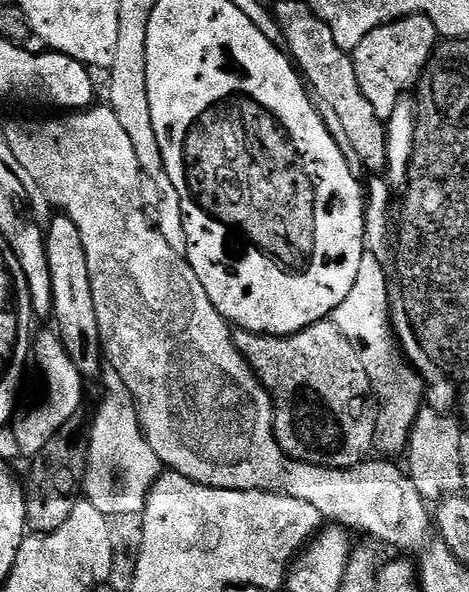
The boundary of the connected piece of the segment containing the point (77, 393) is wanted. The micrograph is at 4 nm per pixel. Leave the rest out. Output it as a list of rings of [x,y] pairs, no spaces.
[[[49,330],[35,337],[34,340],[34,364],[40,367],[44,375],[44,384],[48,387],[48,393],[44,401],[37,408],[32,408],[16,424],[16,448],[25,458],[37,456],[44,448],[53,443],[52,440],[60,432],[60,427],[75,414],[80,408],[80,399],[84,396],[84,384],[79,370],[70,362],[70,354],[62,346],[59,335]]]

